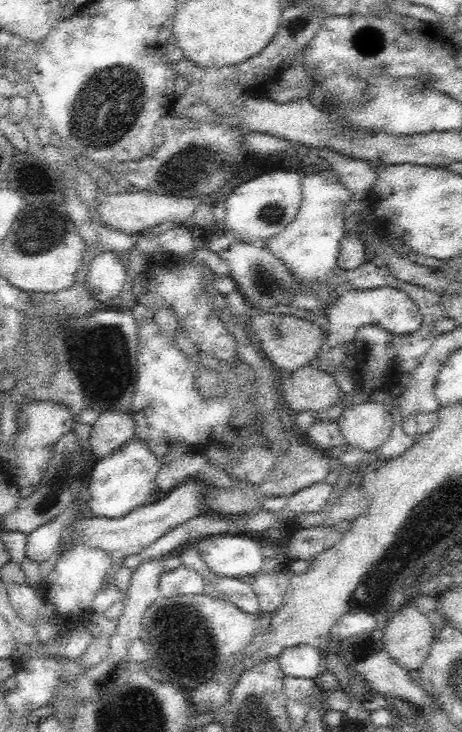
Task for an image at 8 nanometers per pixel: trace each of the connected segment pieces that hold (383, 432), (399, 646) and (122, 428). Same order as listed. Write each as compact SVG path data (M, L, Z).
M368 400L343 410L337 418L344 441L359 452L376 451L391 435L392 406Z
M404 606L383 619L383 642L390 657L406 670L418 670L437 636L437 624L412 606Z
M104 410L91 425L88 445L97 460L109 457L134 440L135 426L130 411Z

